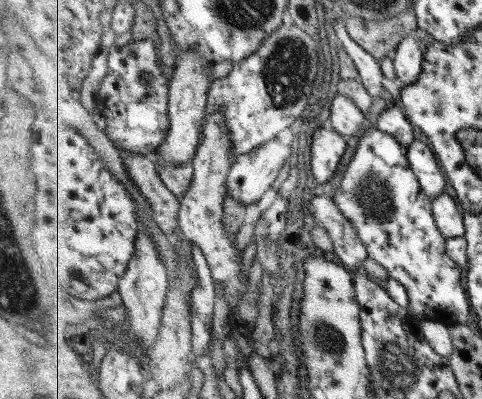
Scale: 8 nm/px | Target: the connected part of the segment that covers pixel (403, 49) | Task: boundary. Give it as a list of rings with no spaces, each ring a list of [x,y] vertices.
[[[413,33],[399,43],[393,64],[396,76],[402,81],[403,87],[415,84],[420,79],[424,54],[425,46],[413,37]]]

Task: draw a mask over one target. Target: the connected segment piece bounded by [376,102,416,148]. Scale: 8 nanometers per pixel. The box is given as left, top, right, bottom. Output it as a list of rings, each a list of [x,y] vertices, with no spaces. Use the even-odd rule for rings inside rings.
[[[396,102],[387,106],[380,113],[376,126],[379,130],[392,134],[406,148],[415,142],[415,127],[408,116],[401,112],[401,108],[396,105]]]

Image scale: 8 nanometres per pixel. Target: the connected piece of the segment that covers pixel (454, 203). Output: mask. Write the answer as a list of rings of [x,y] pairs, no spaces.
[[[449,191],[440,194],[440,197],[434,198],[432,209],[439,230],[442,230],[447,238],[464,236],[466,233],[464,213],[461,203],[453,192]]]

